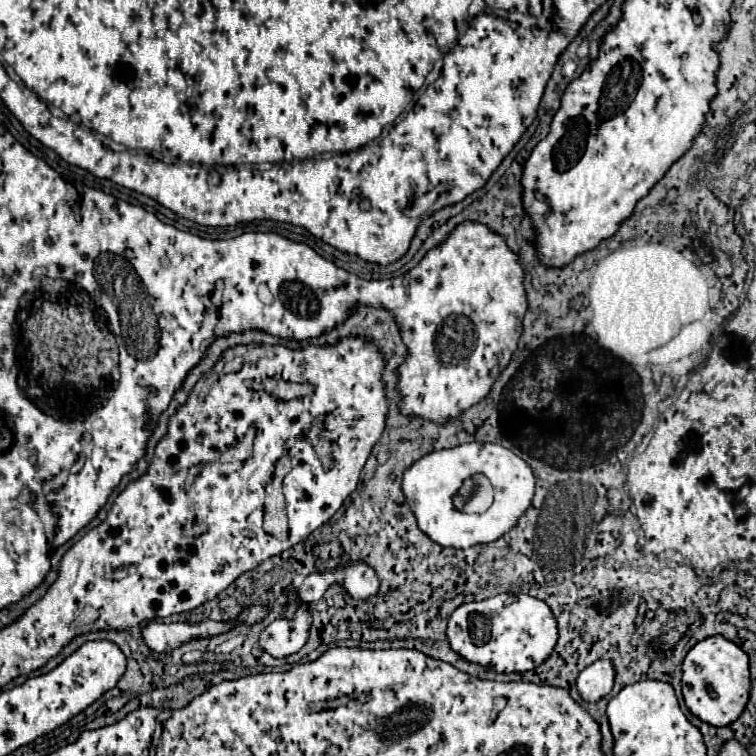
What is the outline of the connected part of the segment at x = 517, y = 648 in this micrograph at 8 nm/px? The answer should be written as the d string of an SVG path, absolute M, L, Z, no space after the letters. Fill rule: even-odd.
M498 594L488 600L462 604L454 610L446 630L450 648L472 664L494 672L528 672L540 666L558 640L550 608L528 594Z

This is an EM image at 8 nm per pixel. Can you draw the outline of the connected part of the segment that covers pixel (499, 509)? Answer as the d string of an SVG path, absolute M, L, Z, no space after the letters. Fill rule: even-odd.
M470 442L450 450L432 452L418 462L414 462L402 480L402 490L408 498L408 504L418 520L422 532L440 546L452 548L470 548L474 544L488 544L502 538L510 532L518 518L530 508L534 498L536 478L532 468L518 458L512 450L500 444L480 444ZM482 474L494 486L494 504L484 514L466 514L454 506L454 498L462 488L464 480Z

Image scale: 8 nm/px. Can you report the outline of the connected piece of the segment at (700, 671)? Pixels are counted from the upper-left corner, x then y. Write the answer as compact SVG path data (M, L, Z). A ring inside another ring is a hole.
M712 636L698 642L684 658L682 664L682 692L688 710L710 726L728 726L744 712L750 696L748 656L734 642ZM712 692L716 694L712 698Z

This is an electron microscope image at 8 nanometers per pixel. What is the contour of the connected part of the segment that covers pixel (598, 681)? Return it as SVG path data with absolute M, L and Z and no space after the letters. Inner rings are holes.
M596 660L584 668L576 680L576 688L586 702L598 702L602 696L610 694L614 684L614 666L610 660Z

